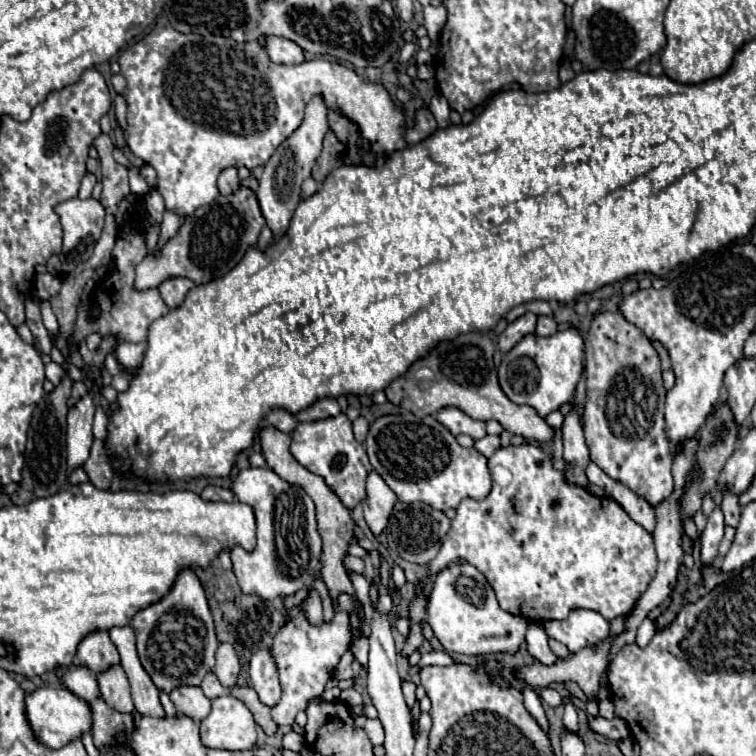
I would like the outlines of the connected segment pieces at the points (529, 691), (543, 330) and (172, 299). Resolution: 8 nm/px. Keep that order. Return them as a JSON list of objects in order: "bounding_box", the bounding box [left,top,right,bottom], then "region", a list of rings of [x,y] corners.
[{"bounding_box":[523,687,549,733],"region":[[[523,687],[523,697],[525,697],[525,709],[531,713],[531,717],[535,717],[535,721],[539,721],[539,727],[547,733],[549,721],[547,721],[541,697],[537,695],[537,691],[533,687]]]},{"bounding_box":[535,317,557,337],"region":[[[539,317],[535,333],[541,335],[541,337],[549,337],[549,335],[557,333],[557,323],[553,321],[553,317]]]},{"bounding_box":[157,277,195,307],"region":[[[171,277],[171,279],[165,279],[157,289],[159,289],[163,301],[165,301],[169,307],[179,307],[191,287],[195,287],[195,283],[193,283],[191,279]]]}]

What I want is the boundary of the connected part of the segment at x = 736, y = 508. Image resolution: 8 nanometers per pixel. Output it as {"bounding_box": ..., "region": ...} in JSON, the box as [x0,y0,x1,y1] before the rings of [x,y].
{"bounding_box":[721,493,741,527],"region":[[[727,493],[727,495],[723,497],[721,509],[723,509],[723,513],[725,513],[725,525],[737,527],[739,517],[741,517],[741,505],[739,505],[739,497],[737,497],[737,495]]]}

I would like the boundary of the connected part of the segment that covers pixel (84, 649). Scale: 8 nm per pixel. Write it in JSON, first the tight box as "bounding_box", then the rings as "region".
{"bounding_box":[77,631,119,675],"region":[[[97,631],[87,635],[77,651],[77,663],[91,669],[93,675],[103,673],[111,665],[119,663],[119,651],[111,643],[107,631]]]}

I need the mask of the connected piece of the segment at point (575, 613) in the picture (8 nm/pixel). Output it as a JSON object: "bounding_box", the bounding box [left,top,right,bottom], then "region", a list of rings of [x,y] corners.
{"bounding_box":[543,609,607,653],"region":[[[573,609],[563,621],[545,621],[543,629],[549,637],[567,645],[571,653],[593,645],[607,637],[607,619],[591,609]]]}

